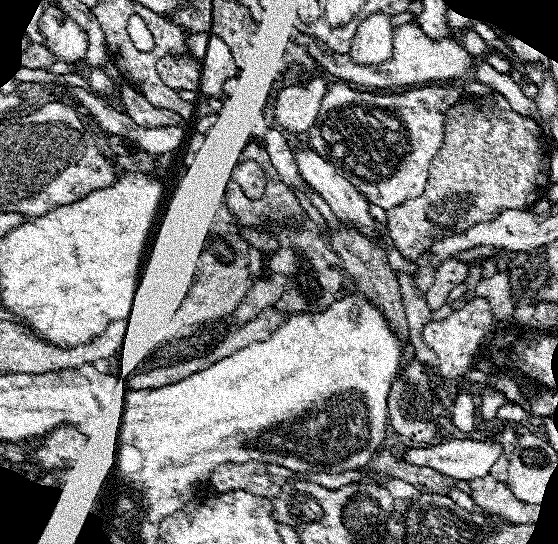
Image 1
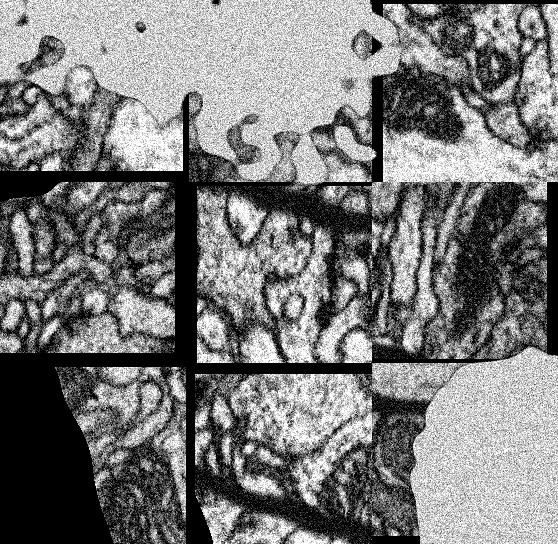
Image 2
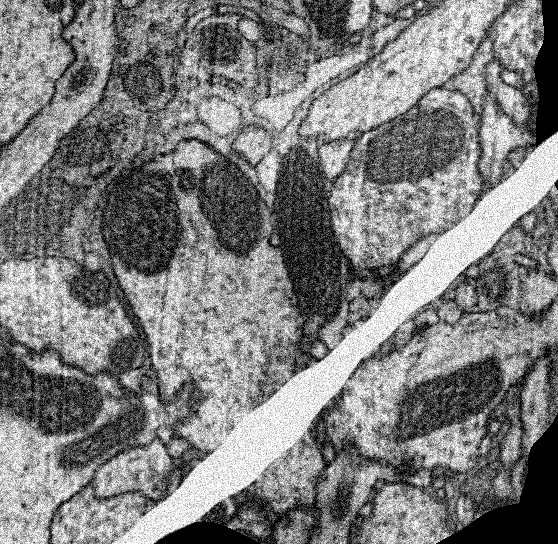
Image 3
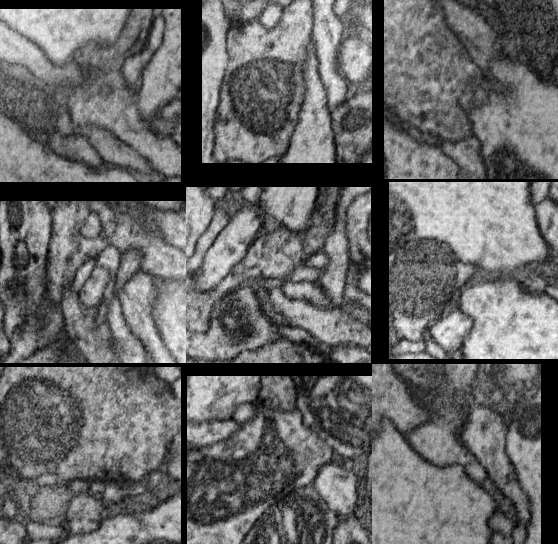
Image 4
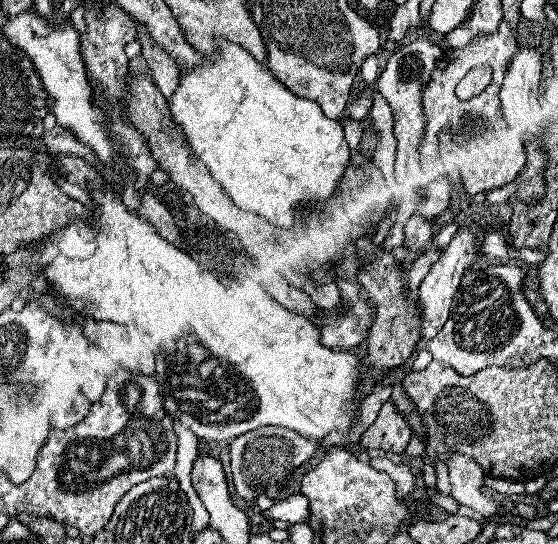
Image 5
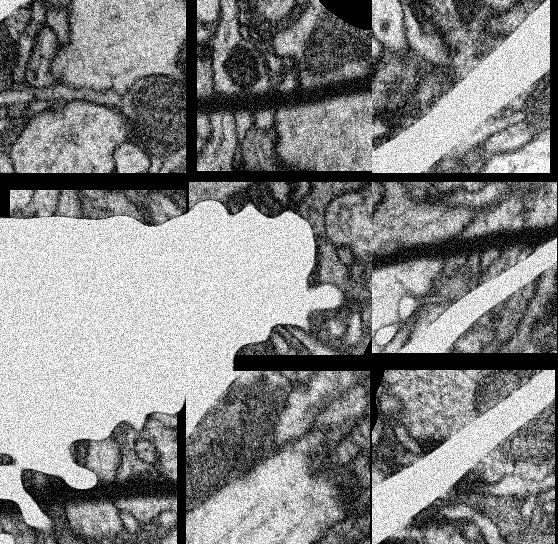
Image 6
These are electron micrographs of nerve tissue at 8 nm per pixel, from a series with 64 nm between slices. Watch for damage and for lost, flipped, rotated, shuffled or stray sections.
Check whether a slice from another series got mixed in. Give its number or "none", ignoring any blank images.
3

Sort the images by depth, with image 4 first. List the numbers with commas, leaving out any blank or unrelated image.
4, 6, 5, 1, 2

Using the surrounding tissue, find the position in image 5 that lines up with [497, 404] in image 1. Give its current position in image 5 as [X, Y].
[295, 543]

